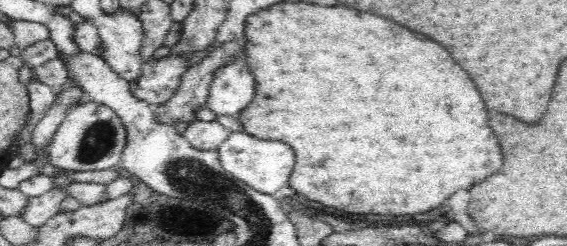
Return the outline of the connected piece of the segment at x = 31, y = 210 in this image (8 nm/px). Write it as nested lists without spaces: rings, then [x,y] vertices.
[[[60,173],[53,180],[53,187],[42,196],[28,198],[26,210],[20,214],[26,223],[40,228],[44,226],[55,214],[61,211],[61,202],[68,196],[66,186],[72,184],[72,177]]]

